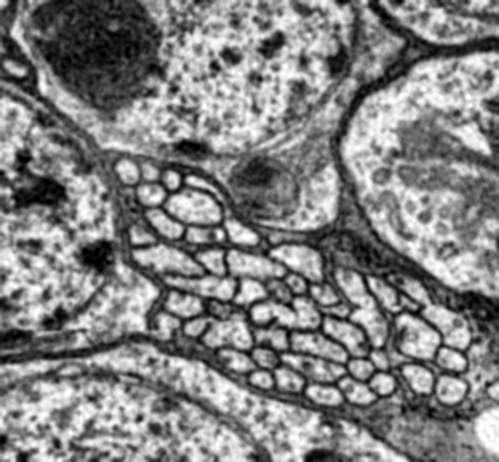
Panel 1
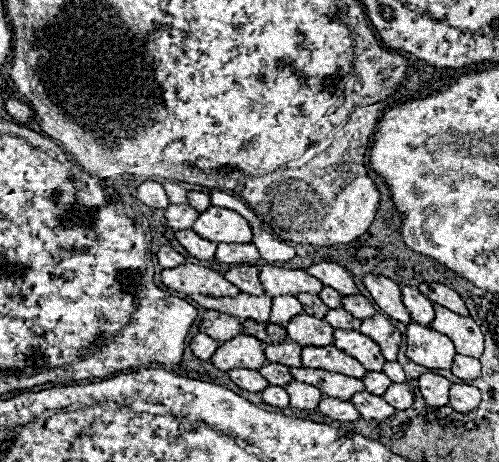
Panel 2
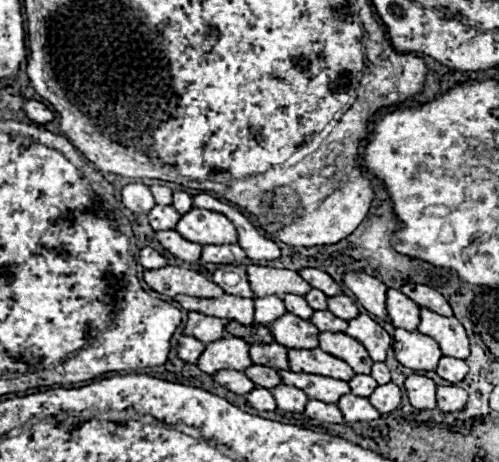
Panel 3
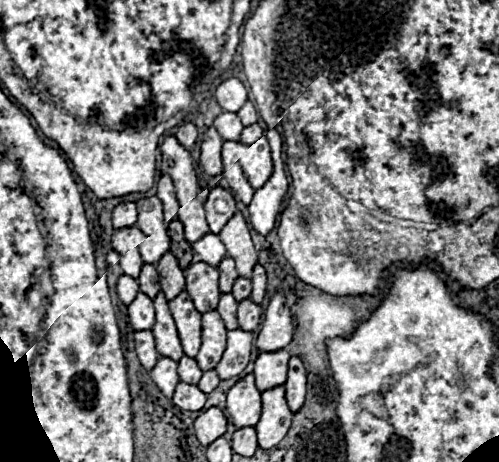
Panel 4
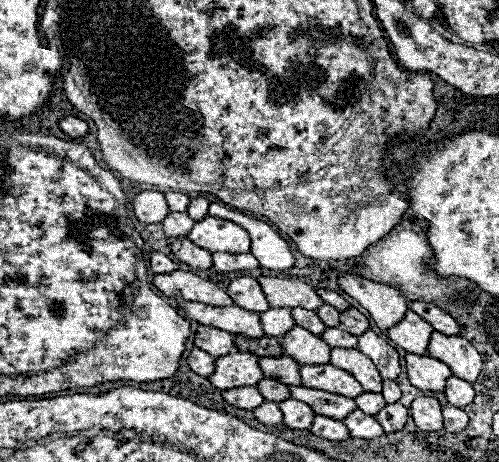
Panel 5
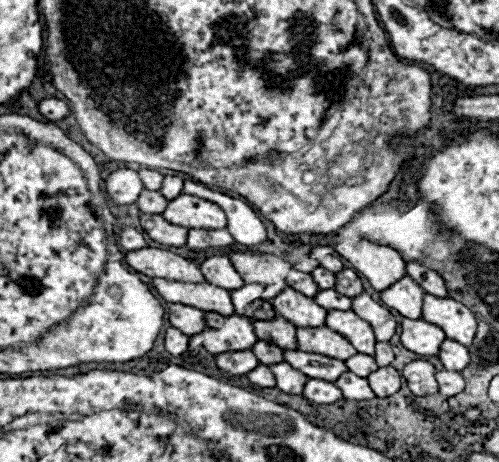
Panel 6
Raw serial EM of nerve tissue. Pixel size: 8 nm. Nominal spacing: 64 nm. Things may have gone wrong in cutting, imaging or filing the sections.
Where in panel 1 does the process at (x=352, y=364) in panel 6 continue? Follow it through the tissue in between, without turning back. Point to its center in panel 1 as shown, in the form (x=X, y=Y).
(x=359, y=369)

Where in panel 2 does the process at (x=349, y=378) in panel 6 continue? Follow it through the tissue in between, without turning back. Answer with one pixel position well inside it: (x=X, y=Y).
(x=371, y=406)

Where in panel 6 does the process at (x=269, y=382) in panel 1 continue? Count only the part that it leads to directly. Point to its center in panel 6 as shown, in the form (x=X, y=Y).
(x=261, y=376)

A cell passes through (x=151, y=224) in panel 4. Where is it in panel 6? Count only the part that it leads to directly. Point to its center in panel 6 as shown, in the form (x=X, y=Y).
(x=189, y=320)

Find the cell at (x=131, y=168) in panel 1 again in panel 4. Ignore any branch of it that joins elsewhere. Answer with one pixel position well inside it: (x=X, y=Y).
(x=232, y=94)

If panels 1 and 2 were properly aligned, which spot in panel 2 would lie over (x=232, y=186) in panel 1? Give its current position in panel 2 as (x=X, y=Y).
(x=263, y=205)

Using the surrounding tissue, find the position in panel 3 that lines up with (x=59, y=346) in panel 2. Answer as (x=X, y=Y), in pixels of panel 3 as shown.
(x=46, y=349)

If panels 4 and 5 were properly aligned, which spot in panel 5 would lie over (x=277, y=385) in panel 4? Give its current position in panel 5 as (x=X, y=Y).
(x=431, y=336)

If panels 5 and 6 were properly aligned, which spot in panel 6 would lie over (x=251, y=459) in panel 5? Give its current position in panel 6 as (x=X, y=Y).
(x=246, y=423)

